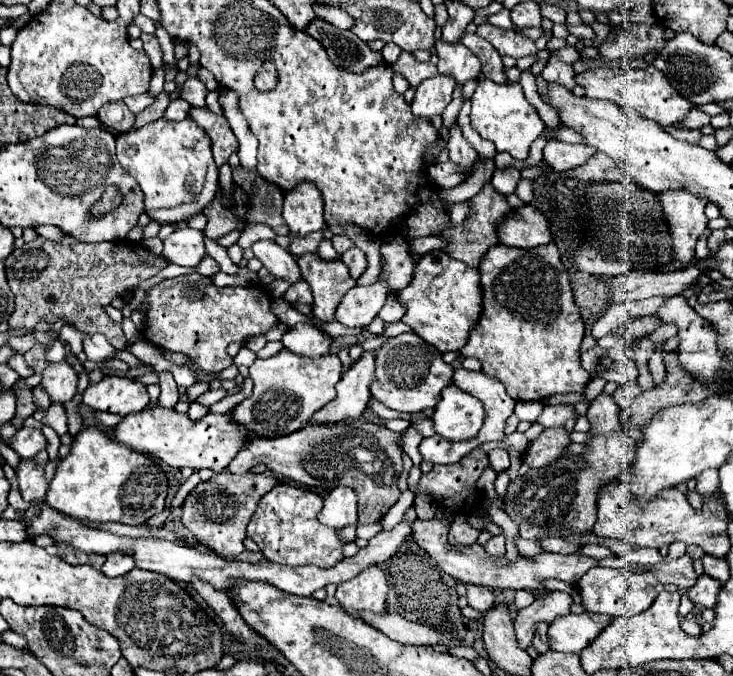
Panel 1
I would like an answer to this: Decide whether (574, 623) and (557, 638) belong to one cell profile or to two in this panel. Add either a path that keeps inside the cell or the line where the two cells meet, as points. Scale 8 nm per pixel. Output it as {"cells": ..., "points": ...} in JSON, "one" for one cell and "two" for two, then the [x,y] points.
{"cells":"one","points":[[562,627]]}

